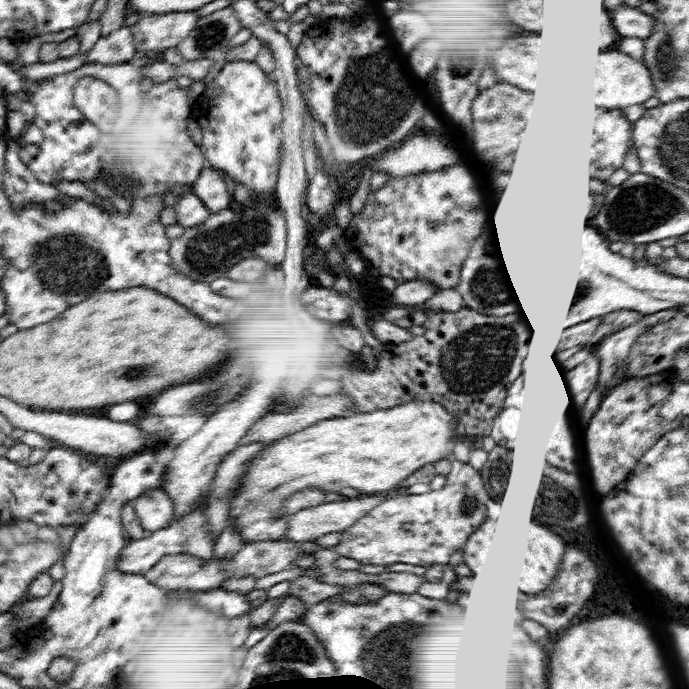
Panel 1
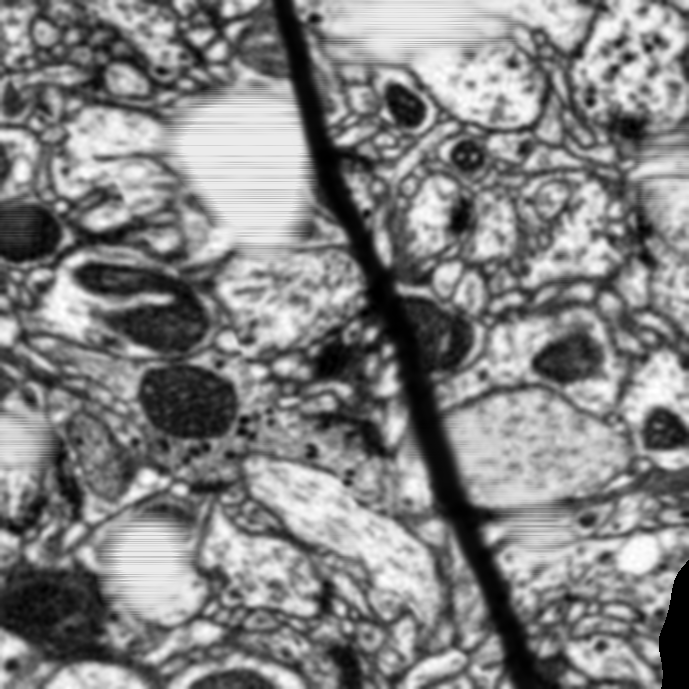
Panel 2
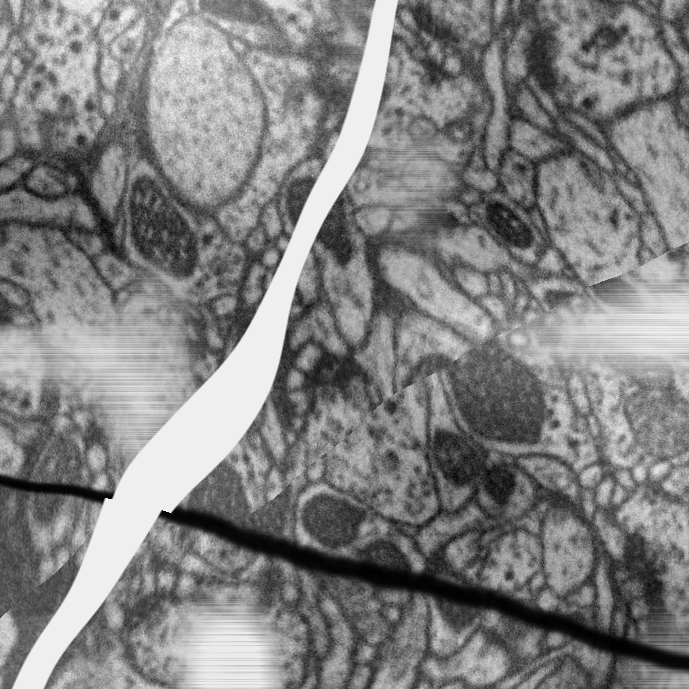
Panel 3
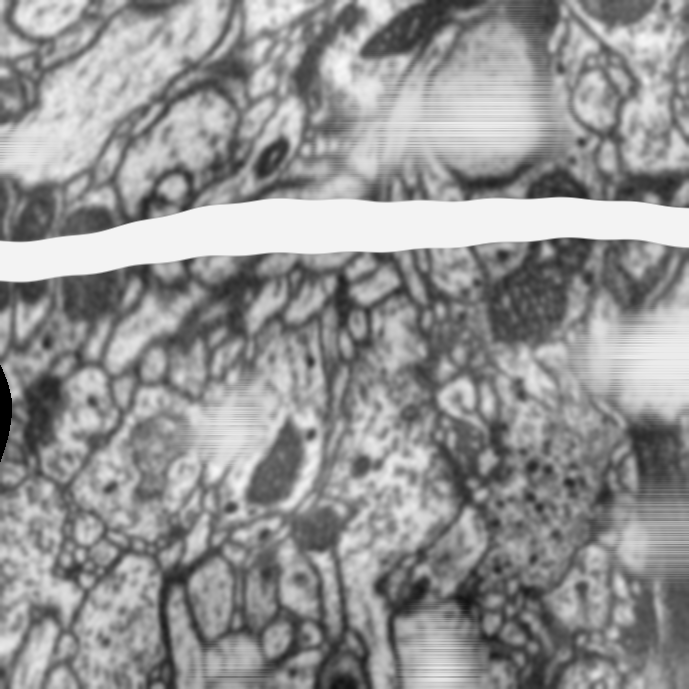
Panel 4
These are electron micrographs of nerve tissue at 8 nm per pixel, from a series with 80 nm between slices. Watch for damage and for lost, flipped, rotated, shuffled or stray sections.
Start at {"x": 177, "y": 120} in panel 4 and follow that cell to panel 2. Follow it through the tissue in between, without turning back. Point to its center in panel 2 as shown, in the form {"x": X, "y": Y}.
{"x": 489, "y": 83}

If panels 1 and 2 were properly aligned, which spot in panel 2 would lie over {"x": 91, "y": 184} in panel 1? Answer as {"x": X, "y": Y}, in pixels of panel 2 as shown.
{"x": 560, "y": 272}

